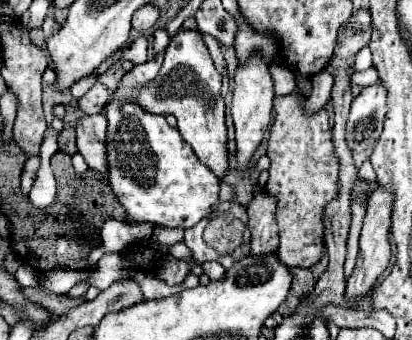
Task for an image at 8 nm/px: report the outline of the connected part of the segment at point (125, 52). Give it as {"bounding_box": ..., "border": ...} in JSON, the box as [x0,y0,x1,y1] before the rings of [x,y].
{"bounding_box":[120,36,148,65],"border":[[[140,36],[132,41],[127,49],[120,49],[121,59],[129,60],[134,65],[144,63],[148,60],[148,40],[145,36]]]}

